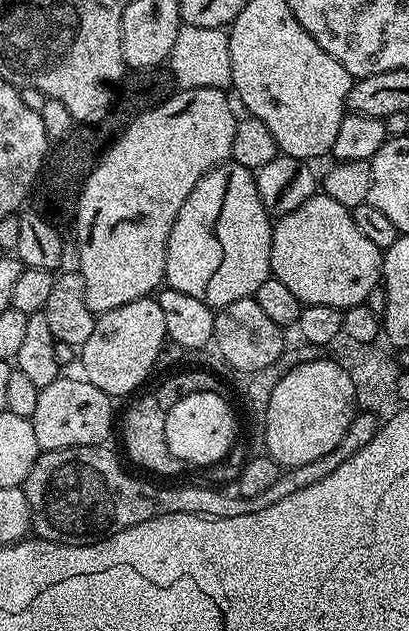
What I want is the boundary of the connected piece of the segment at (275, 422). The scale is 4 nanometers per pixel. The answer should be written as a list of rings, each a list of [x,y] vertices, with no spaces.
[[[326,356],[313,358],[310,362],[302,362],[296,368],[288,372],[276,384],[272,392],[272,400],[268,400],[268,412],[266,413],[266,437],[264,439],[265,453],[278,462],[279,467],[306,466],[309,462],[318,462],[326,458],[346,438],[350,430],[350,421],[354,418],[356,403],[352,380],[340,364]]]

